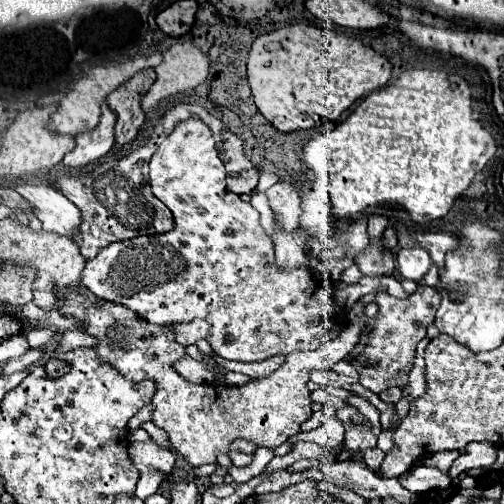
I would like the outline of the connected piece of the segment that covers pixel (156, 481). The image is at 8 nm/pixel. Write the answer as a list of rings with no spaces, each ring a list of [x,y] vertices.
[[[148,439],[140,443],[132,443],[128,447],[128,455],[134,461],[134,467],[140,471],[136,495],[140,499],[154,495],[158,491],[158,485],[162,483],[162,475],[170,475],[174,467],[172,451]]]

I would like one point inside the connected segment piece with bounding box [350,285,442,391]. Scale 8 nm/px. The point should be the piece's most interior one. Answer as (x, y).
(401, 323)

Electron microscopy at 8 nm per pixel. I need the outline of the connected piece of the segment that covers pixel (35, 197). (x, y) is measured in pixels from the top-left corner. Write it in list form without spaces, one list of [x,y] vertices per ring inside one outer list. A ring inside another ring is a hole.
[[[14,185],[14,191],[18,191],[26,201],[30,201],[34,215],[42,221],[42,227],[50,233],[58,233],[64,237],[72,237],[80,225],[80,213],[78,207],[62,197],[54,187],[50,185]]]

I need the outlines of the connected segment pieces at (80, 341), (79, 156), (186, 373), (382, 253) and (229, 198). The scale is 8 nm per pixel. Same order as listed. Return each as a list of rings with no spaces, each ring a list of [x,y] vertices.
[[[64,331],[56,349],[58,351],[70,351],[70,349],[76,349],[76,347],[96,347],[96,345],[98,345],[98,339],[88,335],[88,333]]]
[[[102,103],[100,123],[92,131],[76,135],[76,147],[70,153],[66,153],[62,163],[66,167],[84,167],[90,161],[96,161],[102,155],[106,155],[114,145],[114,125],[116,115],[106,103]]]
[[[184,355],[180,361],[172,363],[172,367],[174,367],[174,371],[180,377],[184,377],[190,383],[198,383],[198,385],[204,385],[204,383],[212,385],[212,383],[216,383],[216,375],[210,373],[200,361],[196,361],[196,359],[188,357],[188,355]]]
[[[382,241],[378,243],[368,243],[366,249],[356,255],[356,265],[360,267],[362,275],[392,275],[394,271],[394,259],[392,259],[392,251],[386,249],[382,245]]]
[[[198,117],[186,119],[182,123],[176,125],[176,129],[162,141],[162,145],[156,149],[156,153],[150,159],[150,185],[152,185],[152,193],[168,205],[168,209],[174,213],[174,229],[162,235],[144,235],[144,237],[136,237],[130,241],[120,241],[120,243],[112,243],[106,249],[102,249],[94,259],[90,259],[82,271],[80,283],[94,291],[94,295],[98,299],[104,301],[112,301],[112,303],[120,303],[124,307],[128,307],[130,311],[134,311],[138,317],[146,319],[148,323],[154,325],[172,325],[172,323],[190,323],[192,319],[204,319],[210,323],[210,335],[206,337],[206,341],[210,343],[212,351],[224,359],[236,359],[236,361],[264,361],[270,359],[274,355],[290,355],[292,351],[314,351],[318,347],[322,347],[324,343],[336,339],[340,335],[340,324],[344,321],[332,321],[344,317],[345,313],[340,312],[340,308],[334,305],[333,284],[325,282],[325,285],[318,287],[314,281],[314,275],[308,267],[298,267],[292,271],[282,271],[276,261],[274,261],[274,249],[272,249],[272,241],[266,235],[264,227],[260,225],[260,213],[246,201],[242,201],[236,193],[230,193],[226,189],[226,169],[222,159],[218,157],[216,151],[216,143],[212,137],[212,131],[208,129],[208,125],[204,121],[200,121]]]

